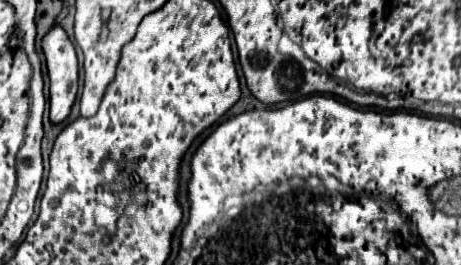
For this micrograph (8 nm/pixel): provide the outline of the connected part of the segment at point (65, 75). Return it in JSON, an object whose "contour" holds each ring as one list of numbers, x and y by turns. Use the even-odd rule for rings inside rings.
{"contour":[[54,24,42,38,50,76,50,120,64,122,78,92,78,60,66,30]]}

